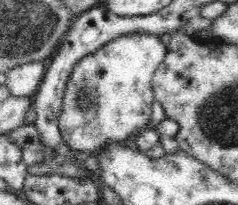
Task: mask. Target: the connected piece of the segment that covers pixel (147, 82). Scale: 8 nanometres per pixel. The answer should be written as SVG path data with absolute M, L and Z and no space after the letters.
M136 33L114 39L74 66L59 115L59 130L67 147L83 156L95 154L108 143L125 142L136 129L150 121L155 101L153 77L167 55L160 36Z

